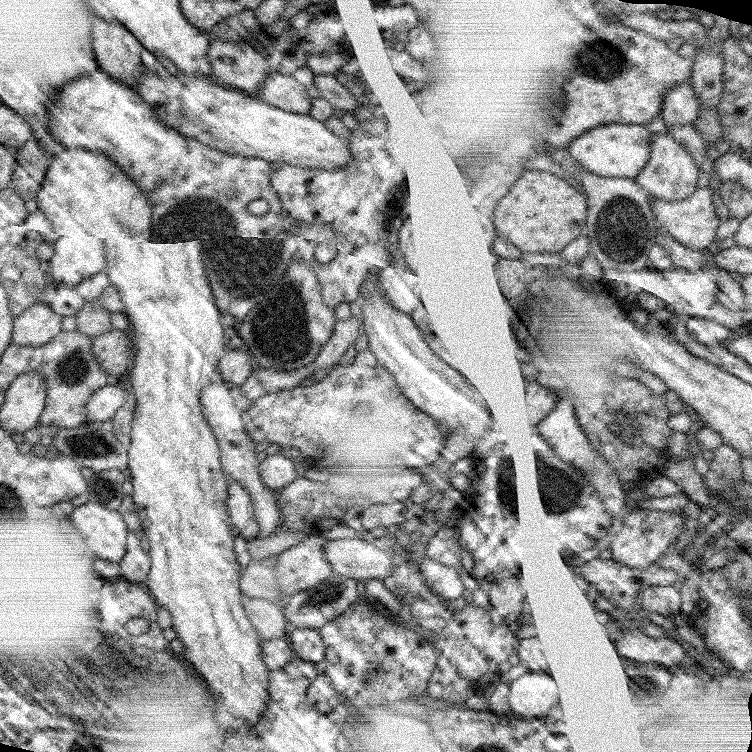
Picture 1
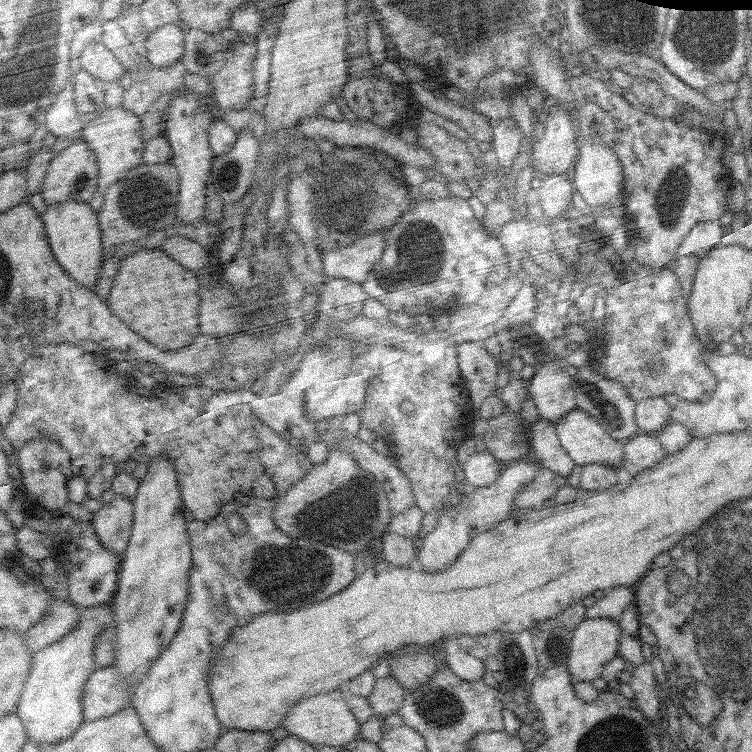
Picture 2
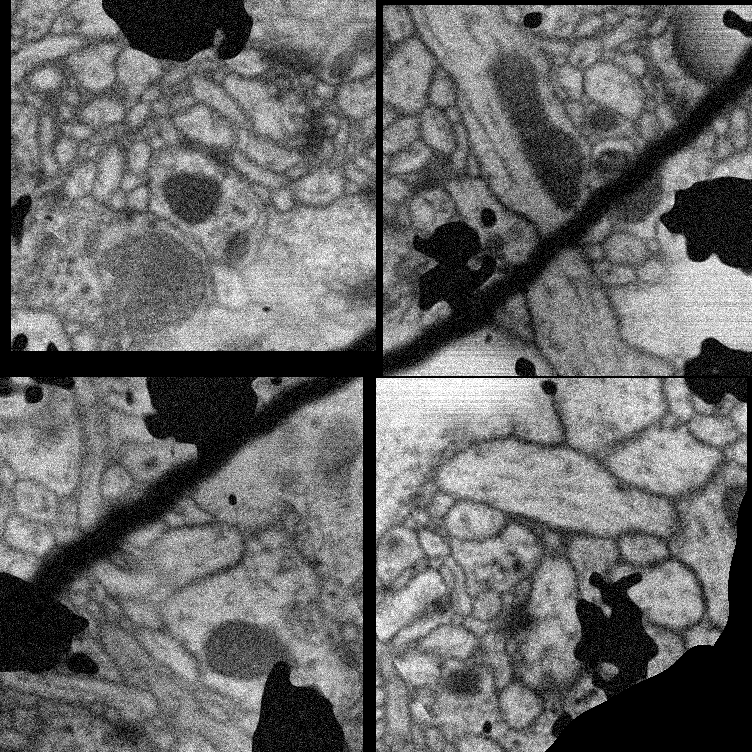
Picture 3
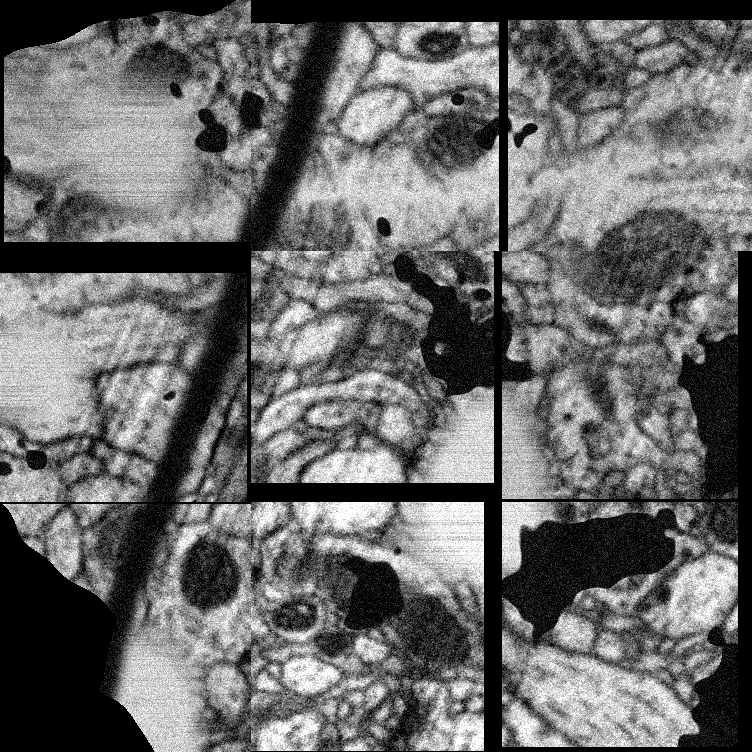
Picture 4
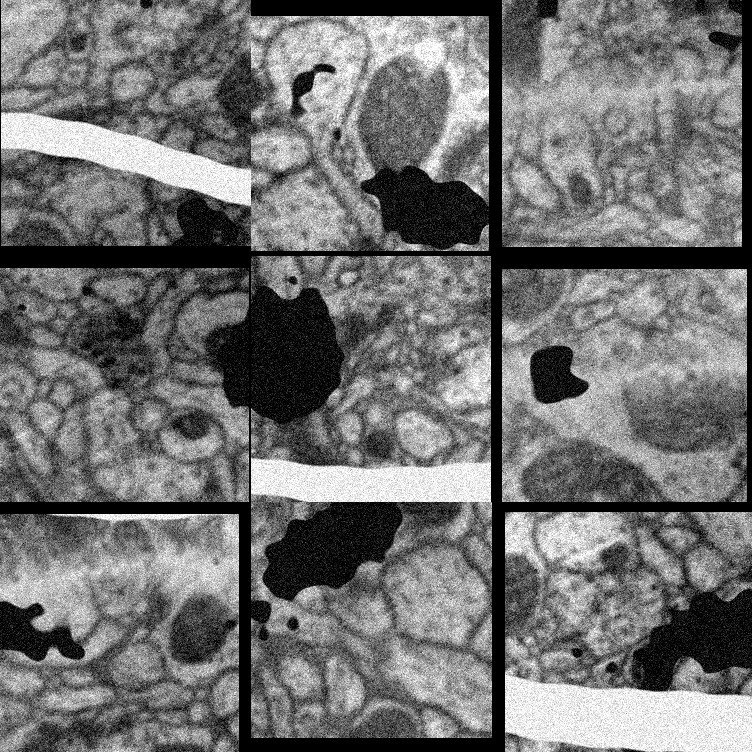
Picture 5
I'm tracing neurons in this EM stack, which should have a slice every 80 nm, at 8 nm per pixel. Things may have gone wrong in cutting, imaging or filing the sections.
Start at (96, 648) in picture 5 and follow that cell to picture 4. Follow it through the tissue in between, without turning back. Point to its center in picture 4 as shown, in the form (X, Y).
(272, 511)

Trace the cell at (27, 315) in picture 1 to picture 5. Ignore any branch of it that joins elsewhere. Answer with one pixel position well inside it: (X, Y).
(234, 688)

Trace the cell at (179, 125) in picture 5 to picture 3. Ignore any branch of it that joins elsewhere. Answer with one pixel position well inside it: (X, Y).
(95, 69)

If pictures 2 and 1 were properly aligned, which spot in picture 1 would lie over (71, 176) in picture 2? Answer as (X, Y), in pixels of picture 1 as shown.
(664, 164)

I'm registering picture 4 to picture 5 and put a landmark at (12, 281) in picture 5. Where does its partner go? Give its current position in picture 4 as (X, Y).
(697, 67)

